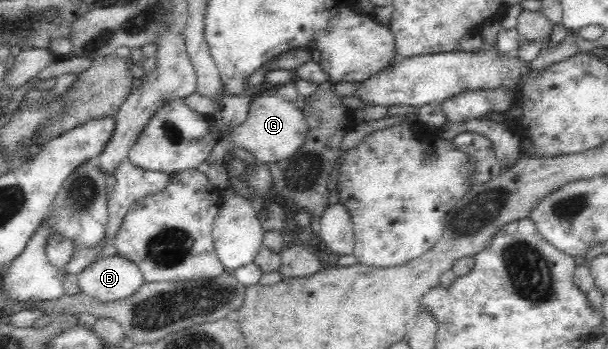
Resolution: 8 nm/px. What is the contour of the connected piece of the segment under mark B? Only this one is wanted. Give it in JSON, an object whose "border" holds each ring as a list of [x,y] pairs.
{"border":[[[118,254],[110,257],[100,256],[77,275],[79,293],[101,302],[130,297],[143,284],[141,270]]]}

